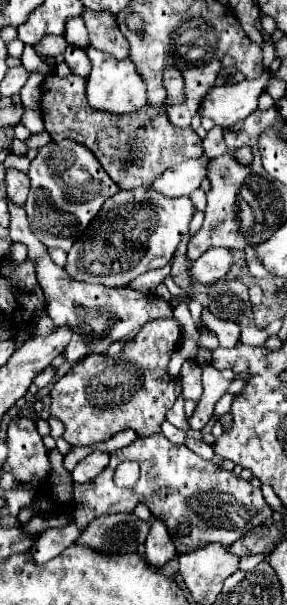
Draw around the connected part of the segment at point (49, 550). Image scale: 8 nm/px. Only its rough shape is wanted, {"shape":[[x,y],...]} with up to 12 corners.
{"shape":[[72,522],[44,530],[30,548],[36,564],[46,564],[80,538]]}

